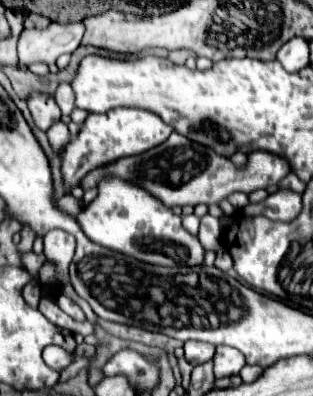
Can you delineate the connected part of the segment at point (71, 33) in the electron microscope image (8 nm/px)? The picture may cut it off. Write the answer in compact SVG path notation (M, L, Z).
M84 20L60 24L52 22L48 28L30 28L20 34L18 56L24 66L32 62L54 64L60 54L72 54L84 36Z

